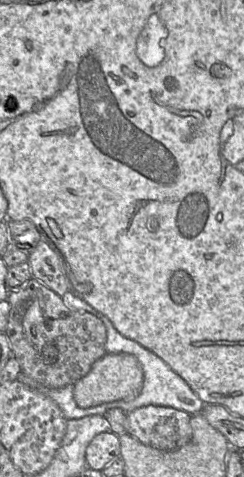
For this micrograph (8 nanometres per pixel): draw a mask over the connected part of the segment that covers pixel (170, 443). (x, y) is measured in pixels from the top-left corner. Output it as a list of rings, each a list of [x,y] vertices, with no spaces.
[[[148,405],[127,414],[127,433],[141,443],[174,451],[192,438],[191,415],[166,406]]]

